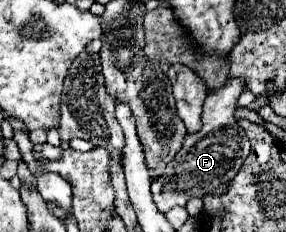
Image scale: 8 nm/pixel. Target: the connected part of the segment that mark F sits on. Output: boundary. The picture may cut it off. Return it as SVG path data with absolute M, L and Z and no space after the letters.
M230 79L224 83L222 89L208 95L204 101L202 111L202 129L196 133L186 133L182 149L172 159L168 171L156 179L152 179L152 195L158 211L168 213L172 207L186 207L186 203L194 197L204 197L212 189L228 183L238 169L242 167L244 159L250 153L250 143L234 119L236 101L244 91L244 81Z

